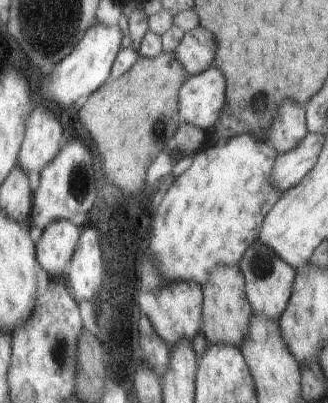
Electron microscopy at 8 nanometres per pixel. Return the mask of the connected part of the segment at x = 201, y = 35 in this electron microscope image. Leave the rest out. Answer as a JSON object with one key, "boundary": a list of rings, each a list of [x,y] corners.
{"boundary":[[[201,25],[186,35],[176,54],[192,75],[196,76],[213,67],[217,51],[219,51],[219,41],[215,33],[211,33],[207,27]]]}

